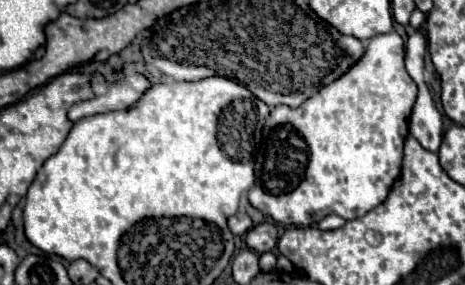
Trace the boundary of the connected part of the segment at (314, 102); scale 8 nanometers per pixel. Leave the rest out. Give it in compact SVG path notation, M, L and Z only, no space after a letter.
M396 32L374 36L366 44L366 54L350 66L338 82L330 82L310 96L302 106L274 106L262 128L262 144L256 154L256 184L248 192L250 204L280 224L310 226L336 214L354 220L378 206L400 174L402 146L408 136L410 110L416 100L416 82L404 68L404 42Z

